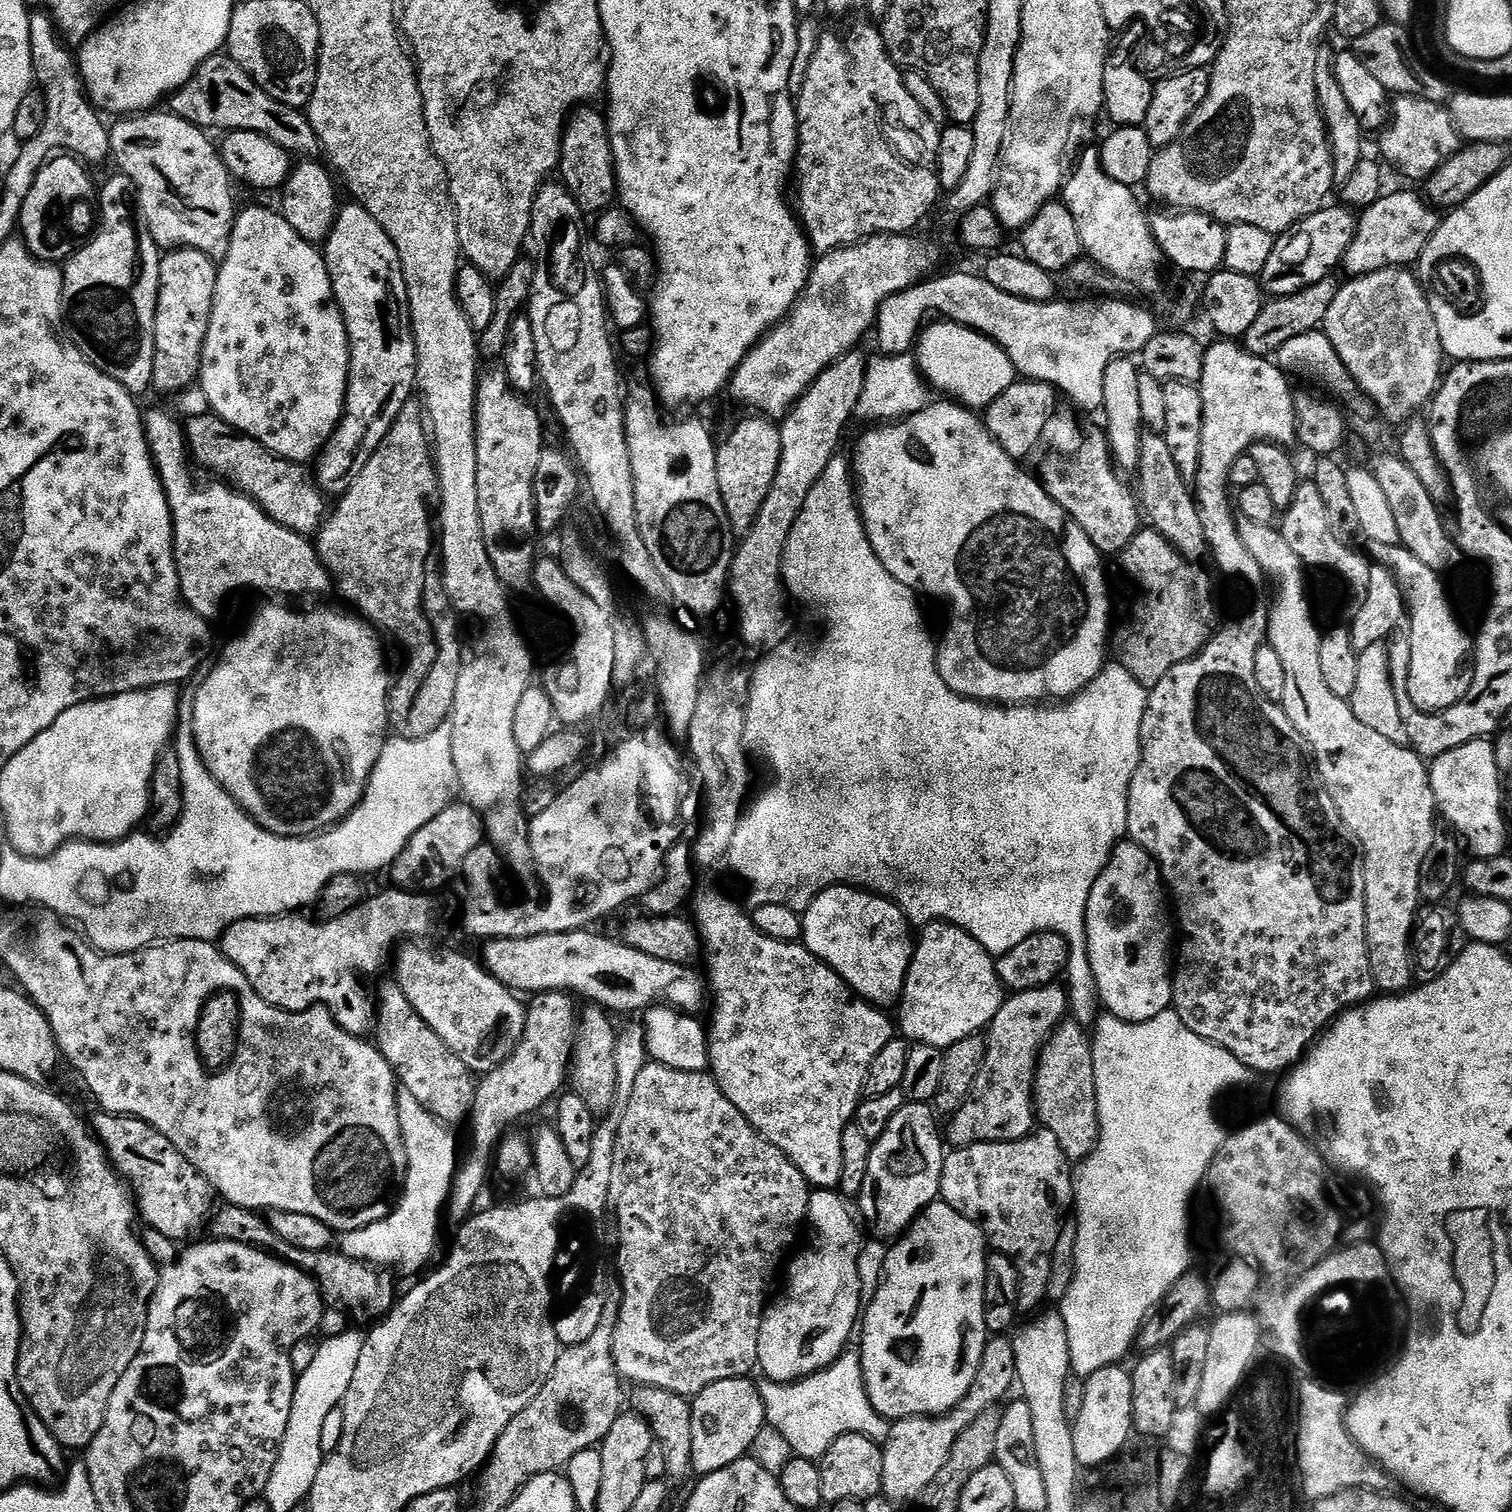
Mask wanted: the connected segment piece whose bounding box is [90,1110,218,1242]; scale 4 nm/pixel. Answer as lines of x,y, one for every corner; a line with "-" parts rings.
103,1110
97,1113
90,1120
92,1135
104,1147
112,1167
126,1181
144,1224
175,1242
199,1237
199,1232
203,1228
205,1231
213,1215
215,1200
218,1200
212,1183
184,1157
170,1138
166,1138
166,1134
154,1130
154,1126
133,1116
116,1116

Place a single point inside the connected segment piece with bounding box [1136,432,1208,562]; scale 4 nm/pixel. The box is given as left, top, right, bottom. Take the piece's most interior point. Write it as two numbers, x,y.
1166,498

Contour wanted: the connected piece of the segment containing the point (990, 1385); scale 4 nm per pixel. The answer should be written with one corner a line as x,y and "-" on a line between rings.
1008,1338
989,1339
988,1345
984,1347
982,1362
978,1366
978,1374
974,1374
974,1382
970,1386
966,1398
962,1398
962,1402
958,1402
958,1406
954,1406
942,1416
911,1416
905,1420
897,1420
891,1425
888,1440
882,1444
884,1449
883,1495
893,1502
915,1501
919,1498
922,1490
926,1490
926,1486
930,1486
930,1482
934,1482
938,1470
942,1470
942,1466
946,1466
946,1458
950,1458
950,1450
954,1450
954,1442
958,1442
958,1434
962,1434
962,1430
966,1430
966,1426
970,1426
970,1422
974,1422
974,1418
978,1418
978,1414
982,1414
982,1410
997,1407
1001,1403
999,1400
1007,1401
1009,1399
1008,1391
1016,1387
1015,1352
1012,1340

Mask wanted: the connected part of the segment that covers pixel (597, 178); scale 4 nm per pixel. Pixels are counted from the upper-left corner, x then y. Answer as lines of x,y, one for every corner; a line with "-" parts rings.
580,106
569,115
564,126
564,141
560,147
558,176
574,202
578,202
580,211
585,214
602,213
617,203
616,163
603,111
595,112
592,106

